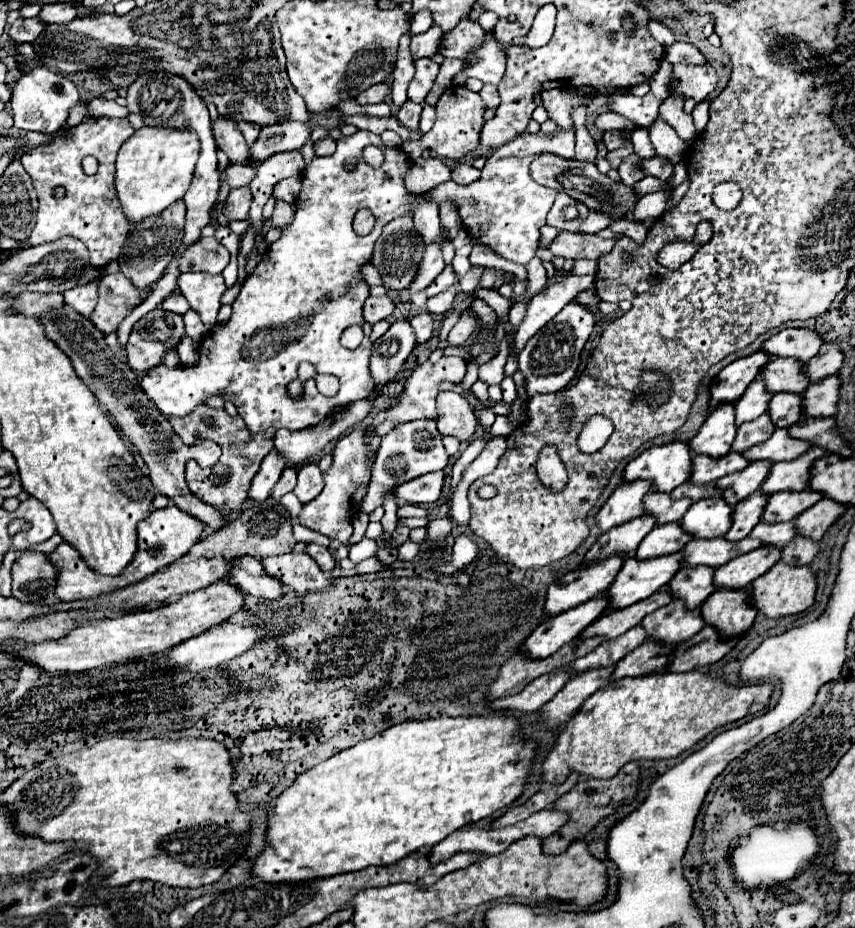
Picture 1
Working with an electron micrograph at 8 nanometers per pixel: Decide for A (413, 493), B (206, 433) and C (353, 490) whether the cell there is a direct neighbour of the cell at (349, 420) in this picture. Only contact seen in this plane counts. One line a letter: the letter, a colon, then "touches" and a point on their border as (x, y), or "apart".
A: apart
B: touches (272, 438)
C: touches (344, 433)

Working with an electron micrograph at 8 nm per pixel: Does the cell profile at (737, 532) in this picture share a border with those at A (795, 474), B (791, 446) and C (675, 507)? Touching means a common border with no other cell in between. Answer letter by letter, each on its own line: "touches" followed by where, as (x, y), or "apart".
A: touches (763, 493)
B: apart
C: apart

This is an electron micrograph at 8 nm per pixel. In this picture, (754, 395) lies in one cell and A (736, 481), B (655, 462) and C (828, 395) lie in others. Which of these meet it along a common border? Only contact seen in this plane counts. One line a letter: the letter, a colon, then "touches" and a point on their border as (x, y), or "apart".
A: apart
B: apart
C: apart

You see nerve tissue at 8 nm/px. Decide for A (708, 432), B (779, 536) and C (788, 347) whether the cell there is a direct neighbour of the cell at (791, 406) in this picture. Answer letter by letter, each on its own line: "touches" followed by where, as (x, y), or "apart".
A: apart
B: apart
C: apart

